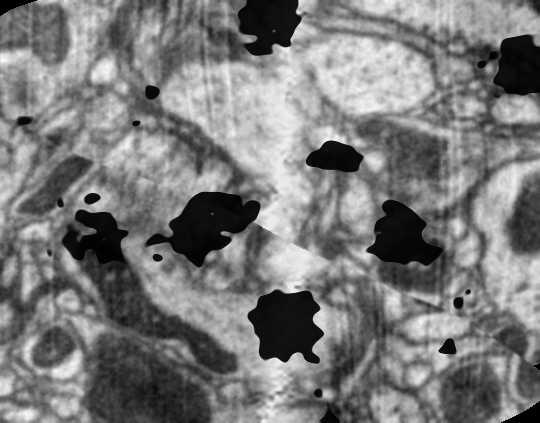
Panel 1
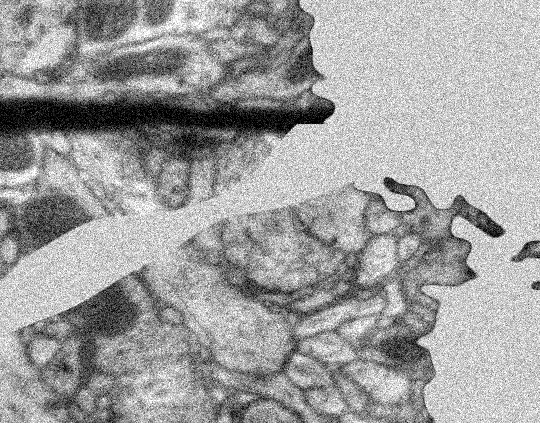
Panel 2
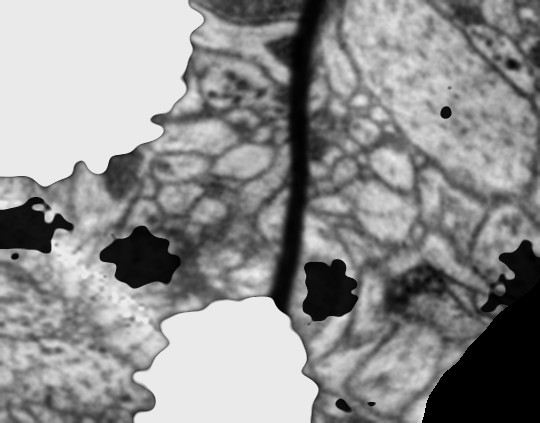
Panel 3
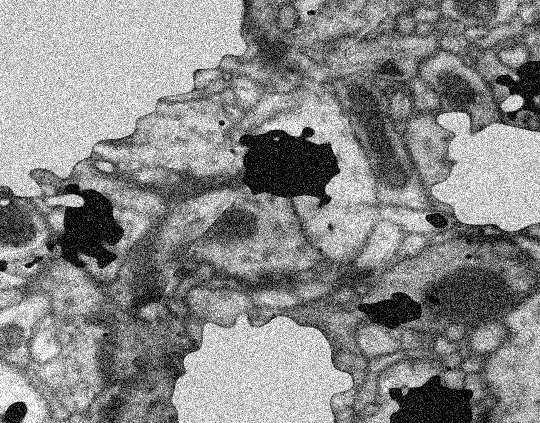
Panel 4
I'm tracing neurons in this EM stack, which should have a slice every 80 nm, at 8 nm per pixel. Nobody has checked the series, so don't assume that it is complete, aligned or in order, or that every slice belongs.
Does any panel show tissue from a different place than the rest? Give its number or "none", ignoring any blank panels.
3

